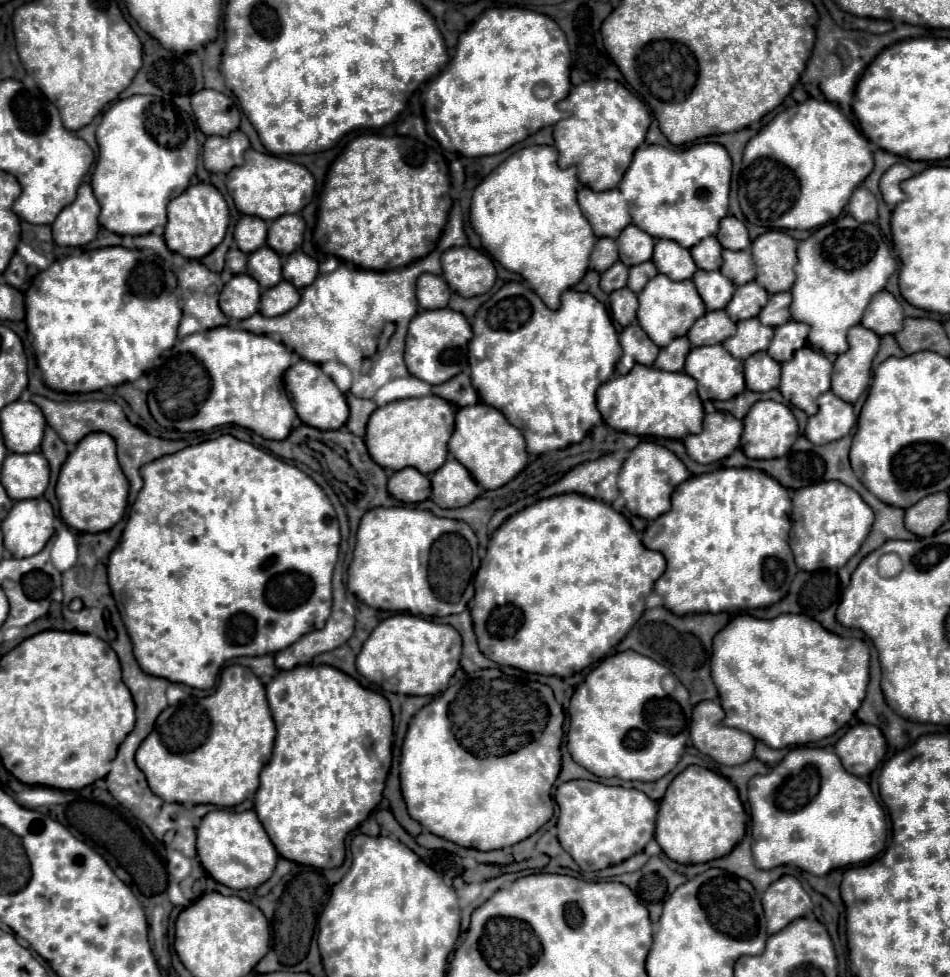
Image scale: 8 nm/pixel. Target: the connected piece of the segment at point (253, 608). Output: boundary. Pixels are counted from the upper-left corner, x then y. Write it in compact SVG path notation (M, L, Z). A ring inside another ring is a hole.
M223 434L215 440L207 440L195 446L187 446L169 456L161 456L145 464L141 468L141 476L145 484L135 504L129 510L129 520L121 534L119 546L109 554L107 574L109 574L109 586L113 592L117 610L129 632L135 658L143 672L165 678L175 684L185 684L191 688L207 690L215 684L223 662L237 658L237 656L275 654L281 648L287 648L289 644L297 642L305 632L313 632L325 626L325 620L329 618L331 602L333 602L331 576L333 576L333 568L337 562L337 554L339 554L341 534L339 534L339 522L337 522L335 508L329 502L327 494L315 484L313 478L309 478L299 468L275 458L273 454L267 454L261 448L255 448L249 442L237 440L231 434Z

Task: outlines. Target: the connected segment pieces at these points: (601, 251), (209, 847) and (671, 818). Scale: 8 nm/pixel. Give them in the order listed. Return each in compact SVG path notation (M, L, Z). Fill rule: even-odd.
M599 238L595 248L593 248L589 268L597 270L597 272L605 272L617 260L619 260L619 256L617 256L617 244L615 244L615 240L613 238Z
M223 808L211 810L203 816L201 826L197 828L197 856L213 880L233 890L261 886L271 878L279 858L273 842L269 840L265 828L261 828L261 822L253 810L231 812Z
M689 766L675 776L659 804L655 840L679 864L711 862L729 854L745 836L747 817L737 788L725 776L701 766Z

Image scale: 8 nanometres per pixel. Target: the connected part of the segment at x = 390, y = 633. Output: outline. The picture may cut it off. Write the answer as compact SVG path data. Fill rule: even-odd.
M413 614L385 618L367 638L359 656L357 670L387 692L409 696L439 694L459 668L461 634L449 624L437 624Z

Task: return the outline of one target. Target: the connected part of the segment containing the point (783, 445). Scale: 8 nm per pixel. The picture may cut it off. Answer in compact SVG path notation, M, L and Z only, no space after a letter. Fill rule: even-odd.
M763 400L753 404L749 414L743 418L743 424L745 424L745 430L741 436L741 448L749 458L781 458L789 452L789 448L795 444L799 436L797 420L791 408L775 400Z

